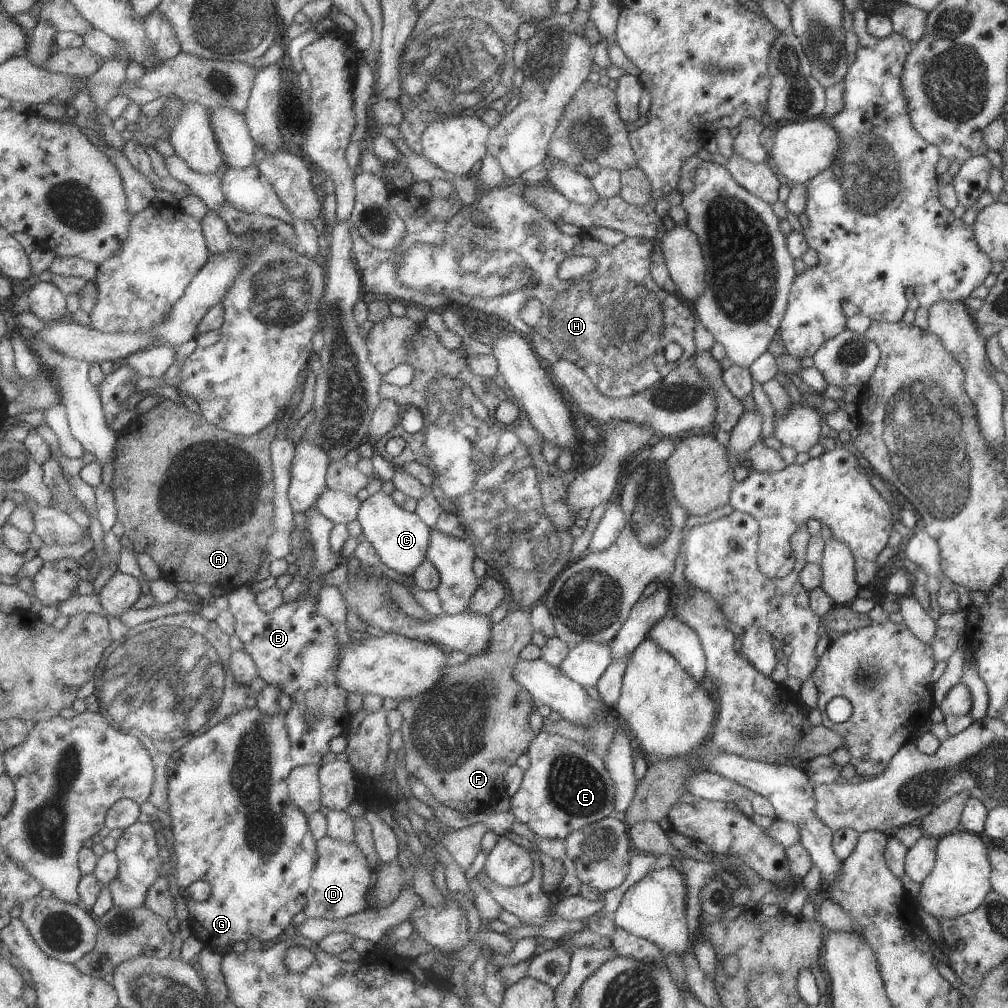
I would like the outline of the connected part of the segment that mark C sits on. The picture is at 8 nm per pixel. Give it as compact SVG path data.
M381 491L369 497L363 502L358 520L363 526L364 534L390 569L412 578L429 559L435 530L428 526L420 514L400 506L392 495Z

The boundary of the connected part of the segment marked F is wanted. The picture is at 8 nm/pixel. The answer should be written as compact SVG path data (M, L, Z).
M519 609L516 612L509 612L503 620L495 623L493 638L490 647L488 650L486 650L486 652L476 657L469 657L469 660L464 664L453 663L450 667L447 667L445 669L445 676L443 677L443 680L432 691L426 692L418 697L409 697L402 700L398 710L401 711L403 717L405 718L401 730L403 731L405 741L404 755L407 761L407 769L410 774L423 781L423 783L430 790L433 798L442 803L442 805L451 807L453 810L459 811L460 813L482 813L490 810L494 801L508 797L509 793L508 788L506 787L505 777L508 775L508 772L514 768L514 766L517 766L518 758L529 753L531 745L540 734L534 734L532 724L530 724L532 714L538 712L538 701L532 695L532 692L530 692L526 686L523 686L515 678L515 668L523 659L522 655L524 650L530 644L533 644L533 639L536 632L535 625L533 624L532 610Z

